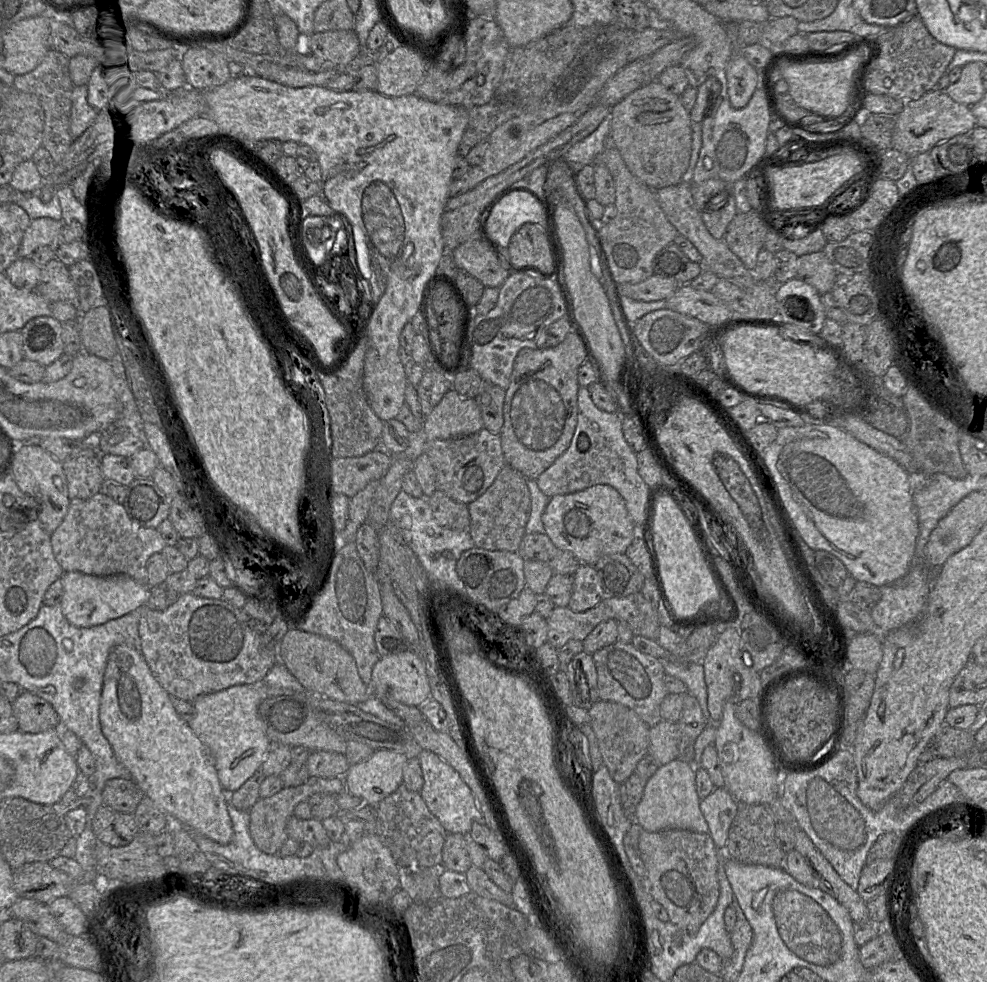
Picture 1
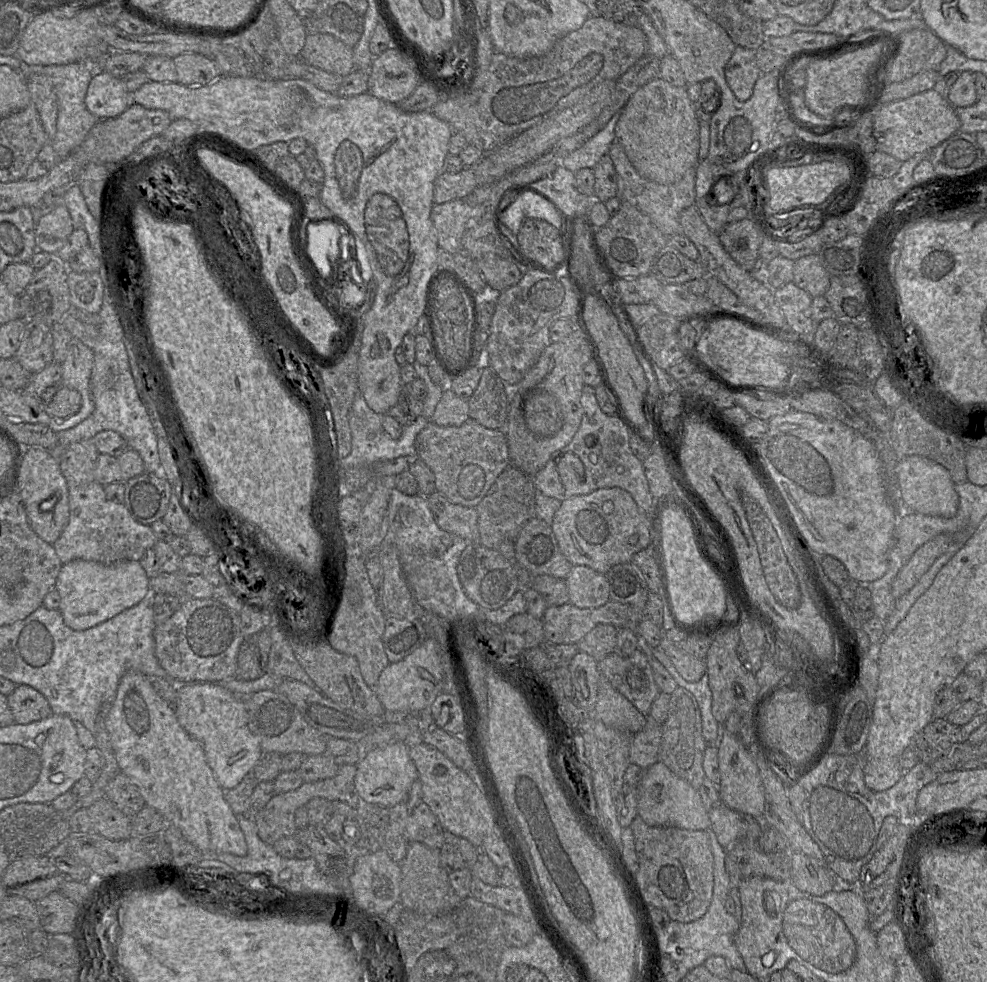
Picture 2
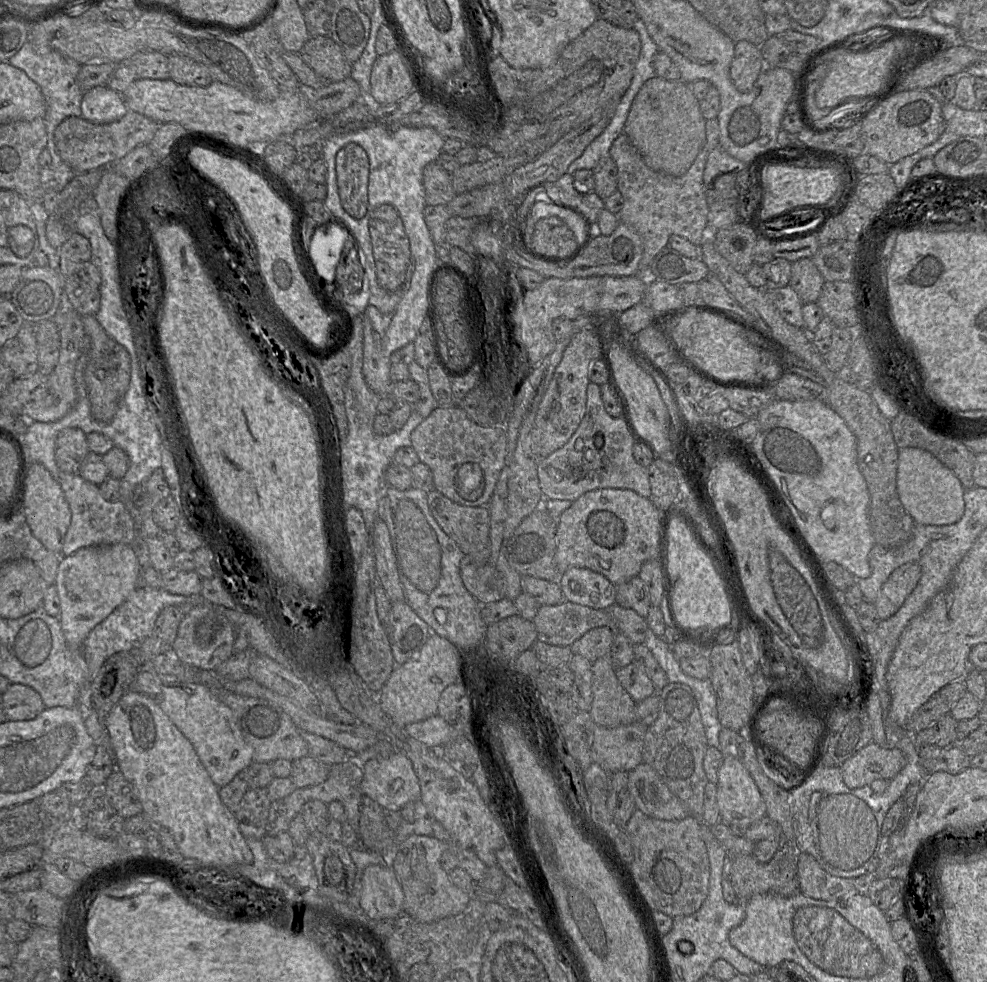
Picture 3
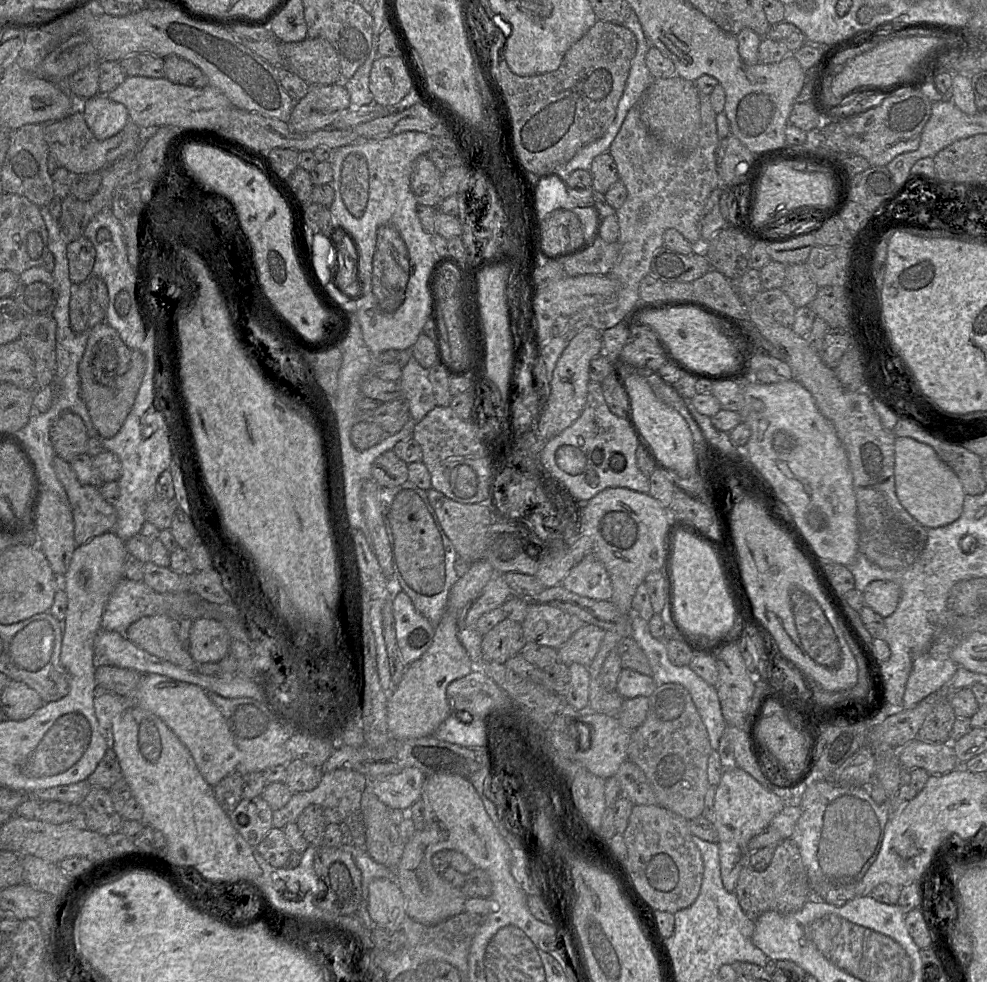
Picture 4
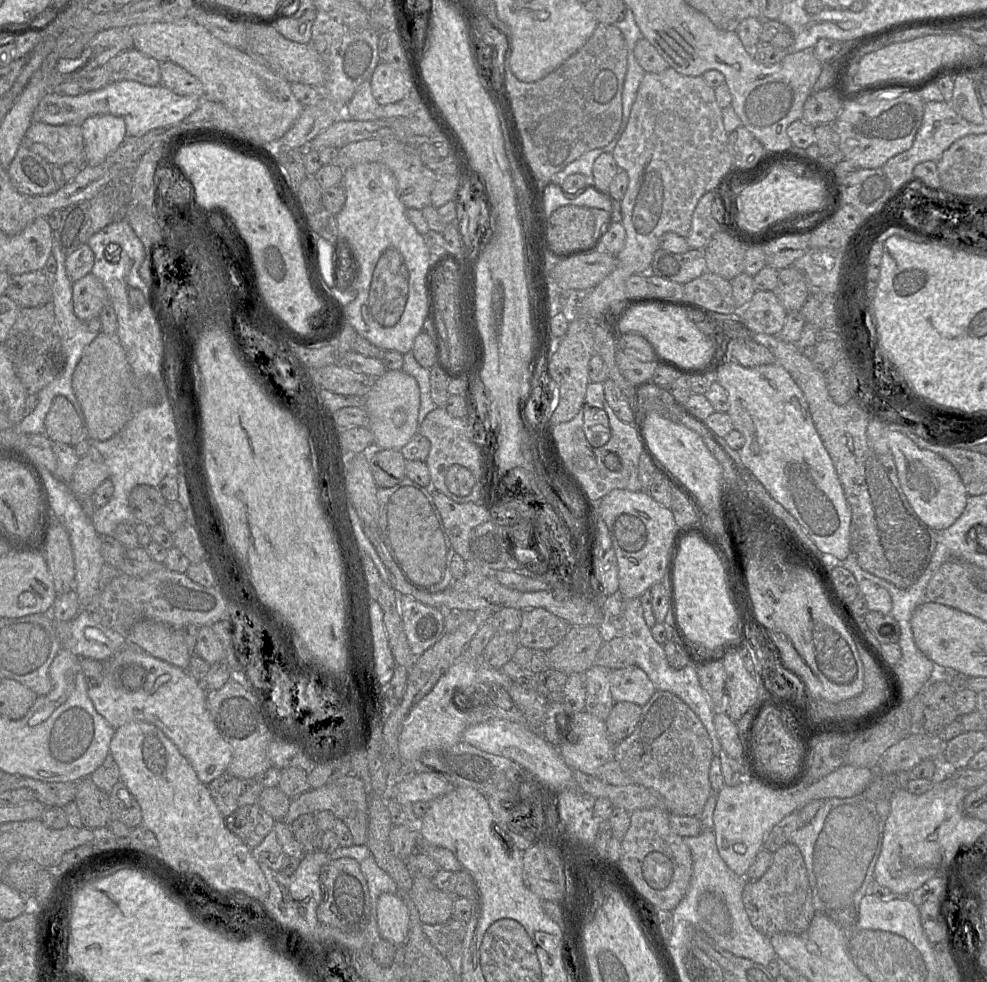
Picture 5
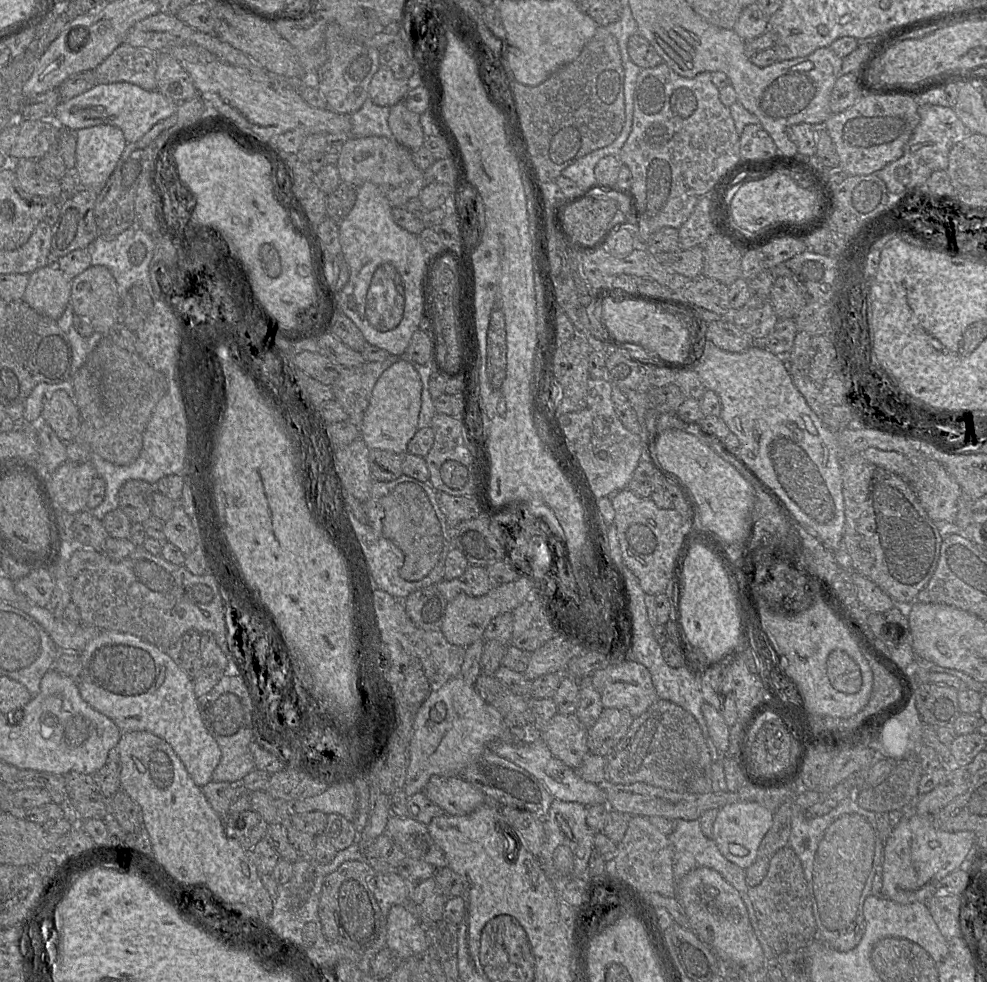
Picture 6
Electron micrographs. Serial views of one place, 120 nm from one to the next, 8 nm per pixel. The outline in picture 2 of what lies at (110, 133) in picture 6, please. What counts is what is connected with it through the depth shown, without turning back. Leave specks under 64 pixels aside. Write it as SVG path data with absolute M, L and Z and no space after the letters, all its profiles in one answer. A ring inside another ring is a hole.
M96 70L88 85L85 105L99 120L111 119L122 114L131 103L121 78L103 70Z

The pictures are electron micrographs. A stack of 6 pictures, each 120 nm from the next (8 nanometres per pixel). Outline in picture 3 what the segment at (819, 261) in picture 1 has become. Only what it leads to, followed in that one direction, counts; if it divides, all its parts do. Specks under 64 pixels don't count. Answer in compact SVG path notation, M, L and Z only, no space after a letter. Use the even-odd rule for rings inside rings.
M802 258L792 263L789 285L803 304L817 302L825 279L812 258Z

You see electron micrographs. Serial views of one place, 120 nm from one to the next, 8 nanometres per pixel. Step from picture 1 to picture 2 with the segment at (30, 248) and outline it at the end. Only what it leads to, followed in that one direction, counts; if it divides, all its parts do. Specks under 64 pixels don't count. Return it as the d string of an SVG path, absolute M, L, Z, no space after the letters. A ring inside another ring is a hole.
M59 205L43 215L35 225L35 242L37 250L55 255L66 244L74 231L67 207Z

